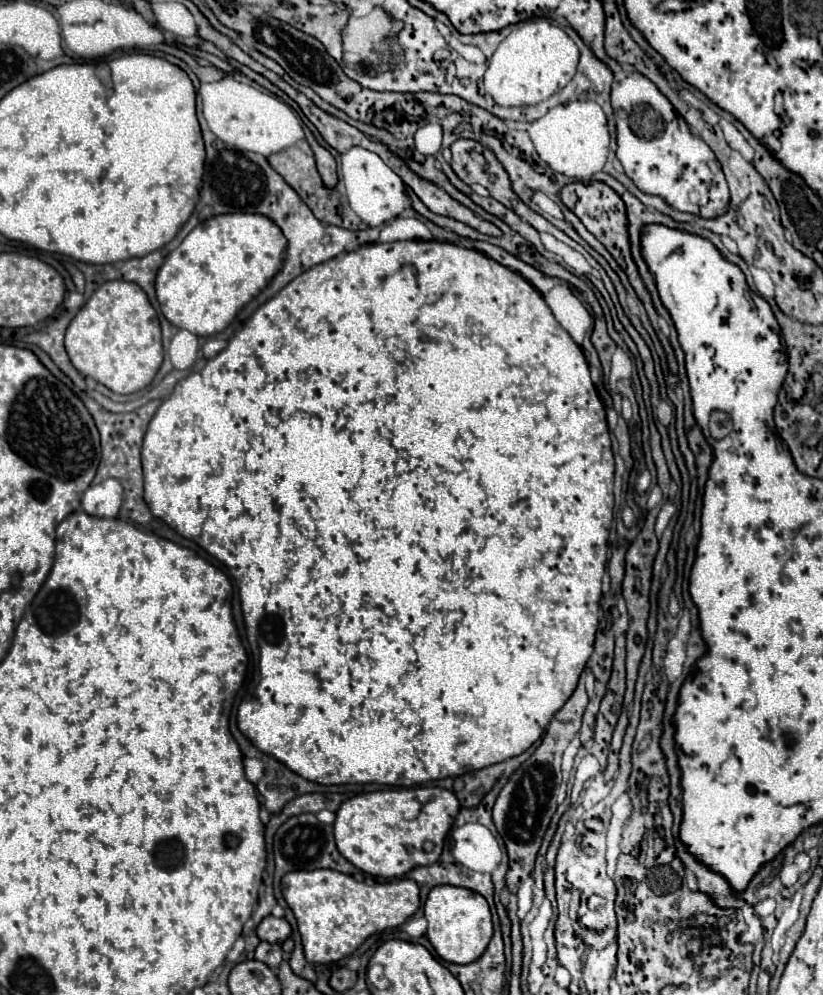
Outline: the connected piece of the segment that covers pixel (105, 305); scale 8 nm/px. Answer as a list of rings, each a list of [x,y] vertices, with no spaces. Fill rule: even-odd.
[[[107,281],[71,321],[65,349],[73,367],[115,393],[135,393],[147,387],[163,363],[161,325],[157,311],[137,283]]]

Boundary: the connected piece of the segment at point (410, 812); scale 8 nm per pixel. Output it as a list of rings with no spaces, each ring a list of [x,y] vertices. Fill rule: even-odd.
[[[443,787],[387,789],[357,795],[337,811],[333,825],[337,849],[349,863],[369,875],[387,879],[401,877],[415,867],[433,865],[439,859],[459,809],[459,799]],[[423,841],[433,841],[435,851],[425,853]]]

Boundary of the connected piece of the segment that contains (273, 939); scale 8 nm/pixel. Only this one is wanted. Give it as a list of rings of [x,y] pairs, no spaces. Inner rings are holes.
[[[269,915],[259,923],[257,935],[261,941],[267,943],[283,943],[291,935],[291,925],[287,923],[287,919],[277,919]]]

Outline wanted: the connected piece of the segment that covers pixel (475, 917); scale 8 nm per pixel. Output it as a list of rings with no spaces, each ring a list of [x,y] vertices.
[[[437,885],[431,889],[427,901],[425,901],[425,919],[429,921],[427,939],[433,945],[435,953],[457,965],[473,963],[479,959],[491,937],[493,937],[493,921],[491,921],[491,909],[483,895],[455,885]]]

